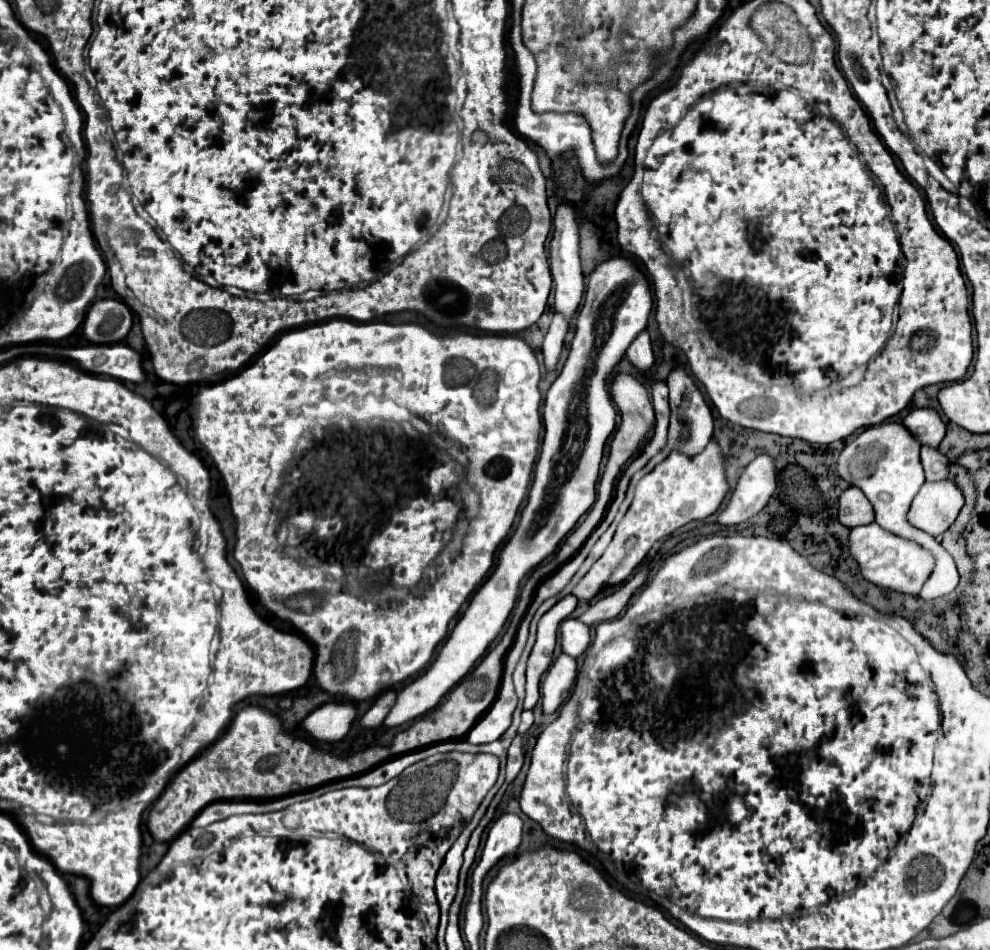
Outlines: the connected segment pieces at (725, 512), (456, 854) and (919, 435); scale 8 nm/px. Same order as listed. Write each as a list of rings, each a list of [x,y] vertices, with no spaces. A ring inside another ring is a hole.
[[[759,454],[741,474],[737,488],[731,494],[727,508],[721,510],[717,522],[721,526],[735,526],[753,518],[777,490],[777,460],[769,454]]]
[[[475,816],[461,832],[461,836],[457,838],[457,842],[451,846],[451,850],[445,856],[443,866],[439,868],[437,874],[437,882],[435,882],[435,892],[437,892],[437,900],[441,906],[441,922],[447,926],[449,922],[449,908],[455,900],[457,894],[457,882],[459,882],[459,870],[463,864],[463,850],[467,848],[467,842],[471,838],[471,832],[477,828],[479,824],[479,816]]]
[[[931,406],[911,410],[905,416],[903,424],[921,444],[929,444],[929,446],[939,446],[939,442],[943,440],[945,432],[947,432],[945,422],[937,414],[937,410]]]

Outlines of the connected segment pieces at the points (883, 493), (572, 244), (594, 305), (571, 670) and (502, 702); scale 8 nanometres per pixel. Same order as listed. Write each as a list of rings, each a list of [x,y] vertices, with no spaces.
[[[883,422],[879,426],[871,426],[871,428],[863,430],[851,444],[847,444],[843,448],[839,462],[837,462],[837,472],[851,486],[859,486],[863,490],[863,494],[869,498],[869,502],[875,508],[875,522],[879,522],[879,526],[883,526],[885,530],[889,530],[901,538],[909,538],[933,552],[933,556],[937,558],[937,564],[935,564],[929,580],[923,584],[923,590],[919,592],[919,596],[925,600],[935,600],[935,598],[951,594],[957,588],[959,570],[957,570],[951,554],[947,554],[947,550],[943,550],[943,546],[939,546],[935,536],[931,536],[907,522],[909,506],[911,506],[915,494],[919,492],[921,484],[925,482],[923,466],[919,462],[919,448],[921,446],[915,444],[915,438],[911,438],[911,434],[907,434],[907,430],[903,430],[903,424]]]
[[[561,204],[557,208],[557,214],[553,218],[553,240],[551,240],[551,276],[553,276],[553,288],[555,288],[555,304],[553,310],[557,314],[565,314],[563,318],[567,318],[567,322],[571,322],[571,318],[575,316],[581,298],[583,298],[583,290],[585,290],[585,282],[583,282],[583,274],[581,274],[581,264],[579,264],[579,224],[575,218],[575,210],[567,204]]]
[[[611,256],[591,272],[585,304],[577,316],[569,358],[559,378],[547,392],[543,408],[543,422],[547,422],[547,432],[541,444],[541,454],[535,466],[527,504],[521,510],[519,526],[509,542],[501,548],[493,574],[473,594],[467,610],[441,646],[433,664],[427,668],[427,672],[423,672],[399,692],[395,706],[385,718],[385,726],[401,726],[425,714],[427,710],[437,706],[439,700],[465,674],[471,672],[475,662],[485,654],[489,644],[501,632],[507,616],[511,614],[521,580],[557,548],[557,544],[569,534],[575,522],[595,502],[599,464],[603,458],[605,442],[615,428],[617,412],[615,404],[611,402],[607,384],[627,346],[647,326],[651,308],[651,284],[633,260],[625,256]]]
[[[561,654],[547,670],[541,694],[543,694],[543,712],[555,712],[569,696],[569,690],[577,676],[577,662],[569,654]]]
[[[505,662],[503,680],[501,680],[501,688],[499,688],[497,700],[483,714],[483,718],[477,722],[477,726],[473,726],[471,732],[467,734],[467,740],[471,744],[493,742],[509,728],[513,710],[517,706],[517,694],[513,690],[513,680],[511,680],[513,670],[515,670],[515,662]]]

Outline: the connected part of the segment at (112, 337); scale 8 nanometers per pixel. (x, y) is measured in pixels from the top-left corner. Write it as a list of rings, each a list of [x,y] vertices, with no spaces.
[[[99,300],[91,304],[83,334],[93,344],[113,344],[123,340],[133,324],[131,310],[117,300]]]

